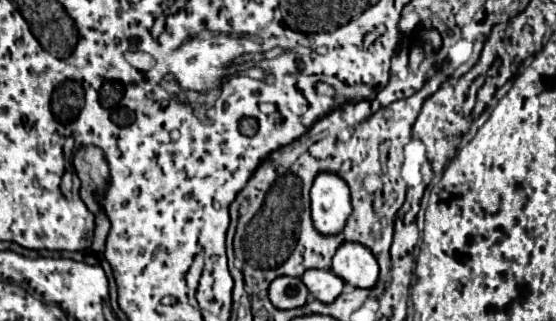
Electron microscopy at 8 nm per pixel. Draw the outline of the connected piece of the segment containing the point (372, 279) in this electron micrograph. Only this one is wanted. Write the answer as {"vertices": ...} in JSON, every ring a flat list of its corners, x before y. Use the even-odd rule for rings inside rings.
{"vertices":[[344,243,332,259,332,273,350,287,372,289,378,283,380,269,376,257,364,245]]}

